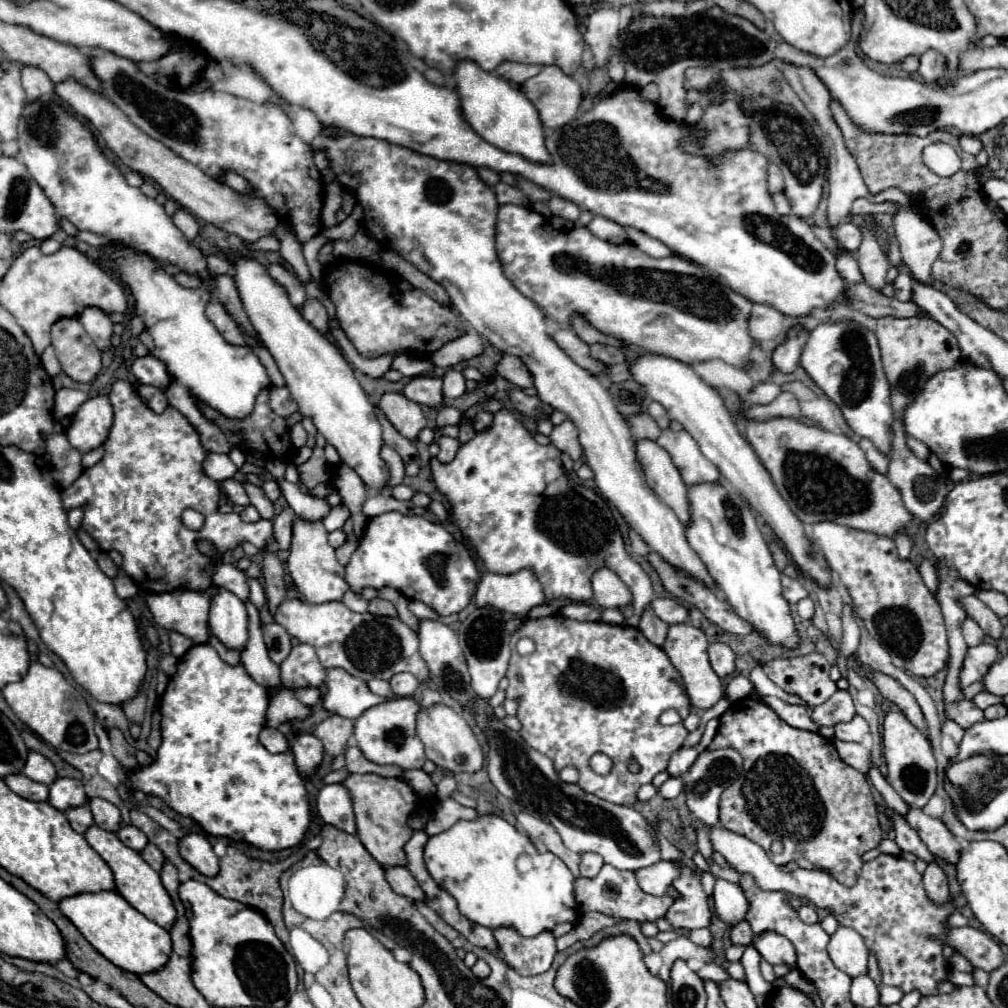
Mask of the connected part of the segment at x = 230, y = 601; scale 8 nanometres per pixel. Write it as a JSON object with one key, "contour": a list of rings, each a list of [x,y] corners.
{"contour":[[[219,588],[209,612],[209,628],[229,650],[245,650],[249,640],[245,604],[233,592]]]}

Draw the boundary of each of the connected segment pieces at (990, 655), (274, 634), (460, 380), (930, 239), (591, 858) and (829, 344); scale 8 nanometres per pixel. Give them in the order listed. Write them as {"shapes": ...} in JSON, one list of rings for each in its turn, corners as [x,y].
{"shapes":[[[[979,644],[971,646],[965,654],[961,672],[959,672],[959,686],[967,688],[969,684],[977,682],[981,674],[997,660],[997,648],[993,644]]],[[[267,624],[261,630],[263,630],[267,650],[269,650],[269,658],[275,664],[281,664],[289,656],[291,648],[293,648],[289,632],[281,624]]],[[[447,370],[443,376],[443,394],[457,398],[465,392],[465,376],[459,370]]],[[[903,208],[895,214],[895,236],[909,274],[921,284],[931,284],[931,266],[943,246],[937,230],[921,216]]],[[[583,854],[581,856],[581,876],[583,878],[595,878],[599,874],[599,870],[603,868],[603,858],[599,854]]],[[[841,320],[841,322],[825,322],[811,330],[809,342],[801,356],[801,368],[809,374],[809,378],[841,408],[845,422],[851,426],[851,430],[857,436],[869,438],[881,452],[889,454],[889,442],[893,438],[891,422],[893,422],[893,410],[889,400],[889,382],[885,378],[883,366],[881,366],[881,352],[875,338],[875,332],[867,326],[857,326],[855,320]]]]}

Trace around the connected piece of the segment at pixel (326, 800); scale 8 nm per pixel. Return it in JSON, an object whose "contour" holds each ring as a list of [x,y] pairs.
{"contour":[[[341,784],[323,786],[317,794],[317,810],[323,822],[347,834],[355,834],[355,814],[353,814],[351,798],[345,786]]]}

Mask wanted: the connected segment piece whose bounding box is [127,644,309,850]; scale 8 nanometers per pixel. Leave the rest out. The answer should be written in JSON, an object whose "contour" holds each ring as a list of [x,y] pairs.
{"contour":[[[205,644],[205,646],[193,646],[177,664],[177,672],[171,676],[169,684],[167,684],[167,690],[163,694],[163,702],[161,702],[161,714],[163,714],[163,720],[161,720],[161,746],[157,750],[157,760],[147,766],[147,768],[141,768],[141,770],[135,770],[135,772],[129,772],[127,776],[127,786],[129,790],[141,790],[145,794],[155,794],[159,798],[163,798],[167,802],[167,806],[171,806],[175,812],[183,814],[183,816],[189,816],[193,818],[207,834],[211,836],[225,836],[225,838],[231,838],[231,840],[245,840],[261,850],[283,850],[283,848],[291,848],[291,846],[297,846],[305,832],[307,832],[307,826],[309,826],[309,802],[307,802],[307,790],[303,786],[303,778],[299,776],[297,772],[297,766],[295,766],[295,758],[291,752],[285,752],[285,754],[271,754],[267,752],[257,736],[259,732],[263,730],[265,726],[265,710],[267,710],[267,704],[269,704],[269,692],[255,684],[243,666],[229,666],[225,664],[219,654],[215,652],[215,648],[211,644]]]}

